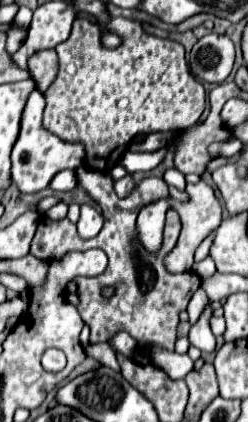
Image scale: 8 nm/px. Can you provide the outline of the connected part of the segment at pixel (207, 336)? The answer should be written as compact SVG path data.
M208 304L204 308L204 312L200 314L198 322L192 324L192 328L190 328L190 336L188 336L190 344L196 346L196 348L200 348L202 352L212 352L214 346L216 346L216 338L214 338L212 330L210 330L210 318L212 318L212 314L214 314L214 310Z

